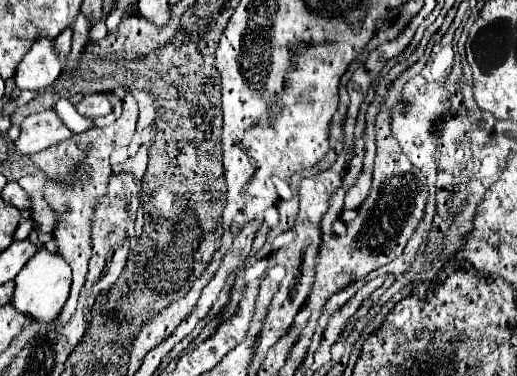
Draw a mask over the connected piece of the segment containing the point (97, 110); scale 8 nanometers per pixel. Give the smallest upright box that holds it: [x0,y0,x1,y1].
[76,94,112,118]

